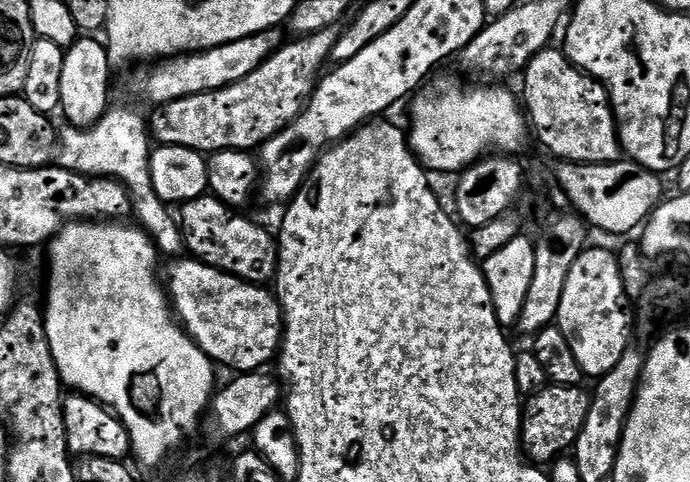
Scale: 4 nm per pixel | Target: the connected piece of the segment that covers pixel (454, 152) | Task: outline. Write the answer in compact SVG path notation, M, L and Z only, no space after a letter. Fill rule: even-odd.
M439 76L429 79L410 100L410 143L425 169L459 174L495 152L520 154L516 152L523 150L528 136L530 140L530 124L517 93L515 96L508 88L495 88L492 82L467 88L452 76Z

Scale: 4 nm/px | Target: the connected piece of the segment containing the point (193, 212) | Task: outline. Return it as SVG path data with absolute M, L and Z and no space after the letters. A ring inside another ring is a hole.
M211 194L179 205L178 219L184 230L184 247L195 259L212 268L264 286L276 275L276 264L280 260L278 240L273 233L271 236L262 225L255 224L244 214L229 208Z

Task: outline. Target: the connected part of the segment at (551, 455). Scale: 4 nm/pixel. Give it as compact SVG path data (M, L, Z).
M549 383L537 396L527 397L523 405L522 447L531 463L537 466L551 465L553 460L565 455L573 447L586 423L592 402L591 395L587 391L584 393L584 390L580 386L567 388Z

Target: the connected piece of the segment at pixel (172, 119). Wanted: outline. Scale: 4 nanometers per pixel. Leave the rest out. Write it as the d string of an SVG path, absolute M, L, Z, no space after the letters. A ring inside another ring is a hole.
M339 27L318 30L309 36L293 39L293 44L285 43L276 49L276 52L254 74L242 78L242 82L234 82L222 90L194 94L186 98L178 98L169 104L161 104L155 109L156 112L150 116L150 136L153 141L160 144L169 144L172 150L177 148L189 148L195 152L211 154L214 152L225 152L226 150L238 150L248 152L259 149L261 144L274 138L288 124L293 124L300 117L300 111L305 108L308 100L316 89L317 83L322 75L324 63L329 63L332 48L338 42L341 29Z

